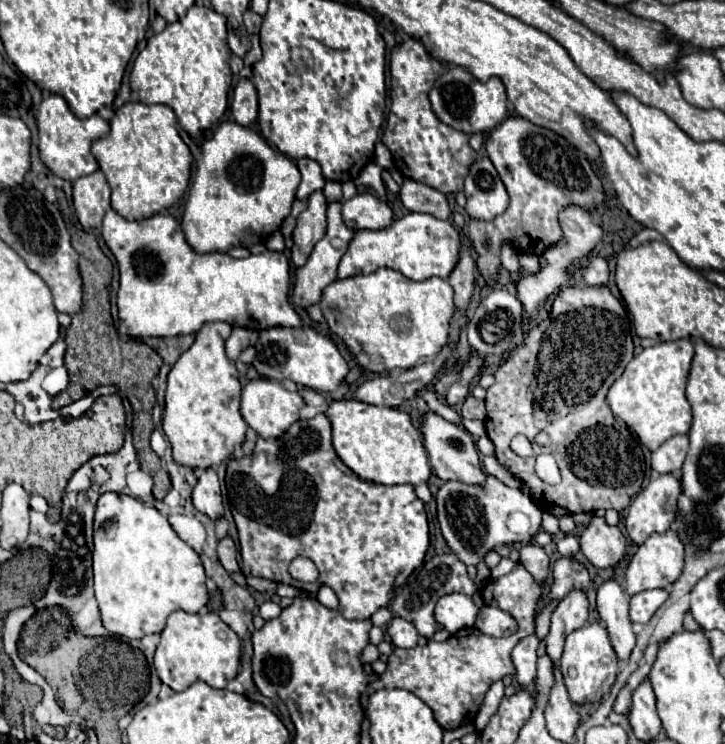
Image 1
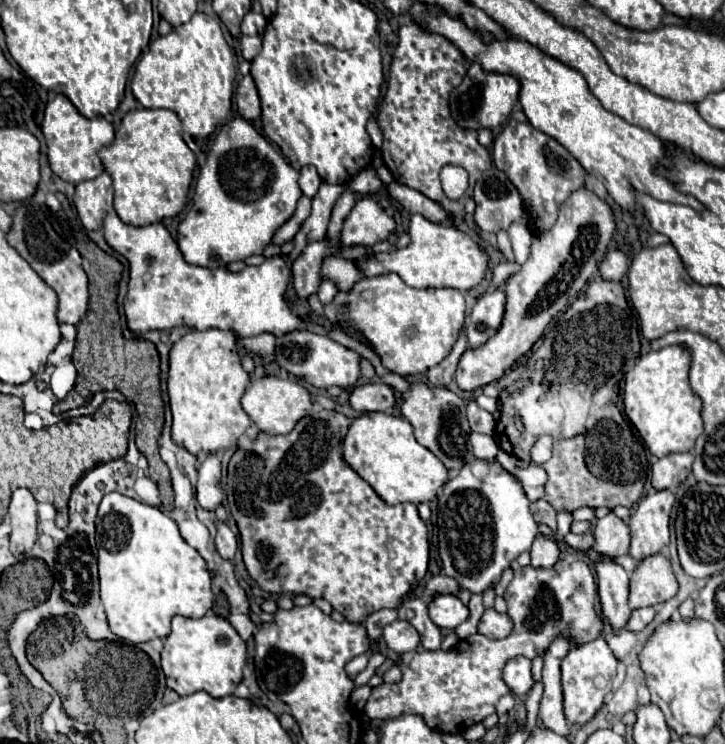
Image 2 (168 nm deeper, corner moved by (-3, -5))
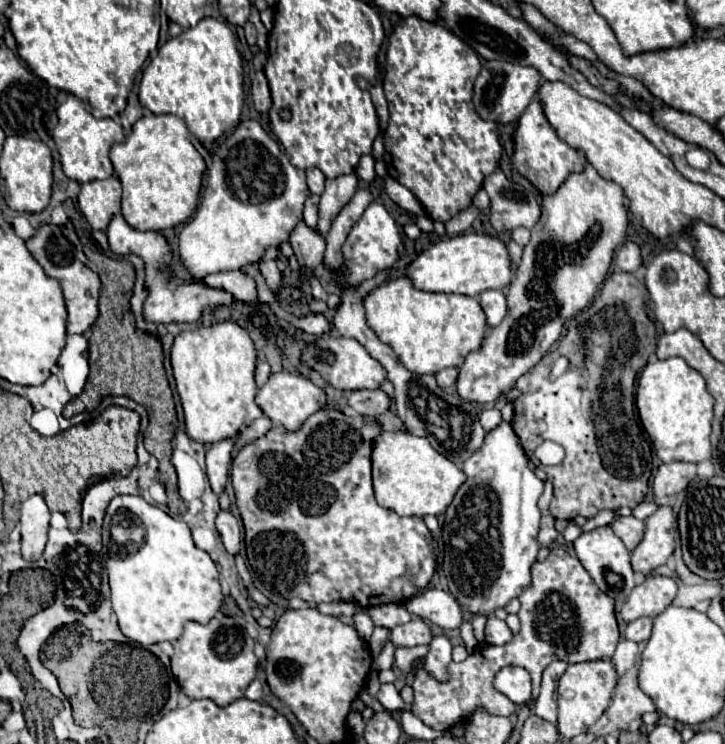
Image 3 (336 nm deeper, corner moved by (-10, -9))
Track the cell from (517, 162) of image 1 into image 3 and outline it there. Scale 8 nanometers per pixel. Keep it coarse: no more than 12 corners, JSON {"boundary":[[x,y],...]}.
{"boundary":[[534,98],[518,120],[512,168],[554,194],[584,156]]}

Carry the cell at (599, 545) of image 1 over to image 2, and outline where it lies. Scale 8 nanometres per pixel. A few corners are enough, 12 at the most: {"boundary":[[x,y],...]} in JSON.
{"boundary":[[613,512],[595,522],[593,550],[629,552],[629,528]]}

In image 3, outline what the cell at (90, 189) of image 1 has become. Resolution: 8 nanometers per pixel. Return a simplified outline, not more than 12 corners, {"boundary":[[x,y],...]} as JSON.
{"boundary":[[118,178],[82,184],[78,206],[92,228],[106,230],[120,212]]}

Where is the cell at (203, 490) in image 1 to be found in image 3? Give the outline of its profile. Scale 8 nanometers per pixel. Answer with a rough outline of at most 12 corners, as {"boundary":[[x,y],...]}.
{"boundary":[[234,438],[206,452],[206,474],[220,494],[228,480]]}

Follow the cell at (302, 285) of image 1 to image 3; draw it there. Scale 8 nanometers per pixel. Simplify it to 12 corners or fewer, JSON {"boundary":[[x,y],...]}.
{"boundary":[[304,220],[290,244],[298,262],[314,270],[324,258],[324,238]]}

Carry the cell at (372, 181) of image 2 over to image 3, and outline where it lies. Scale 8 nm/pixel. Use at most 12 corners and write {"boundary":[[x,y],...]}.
{"boundary":[[370,154],[360,158],[358,174],[368,184],[374,180],[374,158]]}

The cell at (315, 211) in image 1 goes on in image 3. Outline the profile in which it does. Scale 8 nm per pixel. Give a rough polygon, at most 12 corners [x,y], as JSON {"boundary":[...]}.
{"boundary":[[356,172],[326,180],[318,228],[332,220],[358,190]]}

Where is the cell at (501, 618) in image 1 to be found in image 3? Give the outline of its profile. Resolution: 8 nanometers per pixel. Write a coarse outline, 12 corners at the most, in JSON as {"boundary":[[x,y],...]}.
{"boundary":[[504,620],[486,622],[488,644],[508,644],[512,632]]}

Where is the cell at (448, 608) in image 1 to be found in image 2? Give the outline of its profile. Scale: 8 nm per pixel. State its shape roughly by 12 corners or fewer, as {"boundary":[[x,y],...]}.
{"boundary":[[453,594],[433,598],[429,616],[439,628],[455,630],[469,608]]}

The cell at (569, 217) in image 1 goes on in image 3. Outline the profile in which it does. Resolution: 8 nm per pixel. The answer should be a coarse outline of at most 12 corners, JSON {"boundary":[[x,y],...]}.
{"boundary":[[588,162],[524,246],[506,318],[460,366],[492,404],[592,304],[628,228]]}

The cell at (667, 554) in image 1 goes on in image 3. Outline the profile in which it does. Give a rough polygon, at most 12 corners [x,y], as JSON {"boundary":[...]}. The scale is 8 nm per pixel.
{"boundary":[[646,576],[624,608],[624,622],[656,618],[674,602],[676,580]]}

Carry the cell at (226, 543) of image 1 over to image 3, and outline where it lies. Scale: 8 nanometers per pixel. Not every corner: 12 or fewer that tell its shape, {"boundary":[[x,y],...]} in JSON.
{"boundary":[[220,510],[216,528],[230,554],[240,550],[241,528],[230,510]]}

